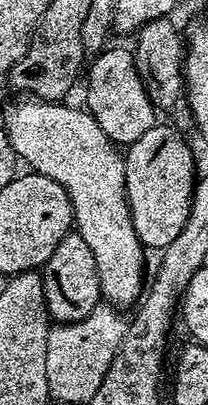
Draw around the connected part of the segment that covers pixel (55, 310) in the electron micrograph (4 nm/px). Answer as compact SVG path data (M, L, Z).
M75 232L62 236L58 248L54 248L50 260L42 267L44 279L44 295L48 305L48 316L53 323L77 322L94 308L101 305L100 281L98 280L98 264L94 264L94 252L90 252L86 240Z

